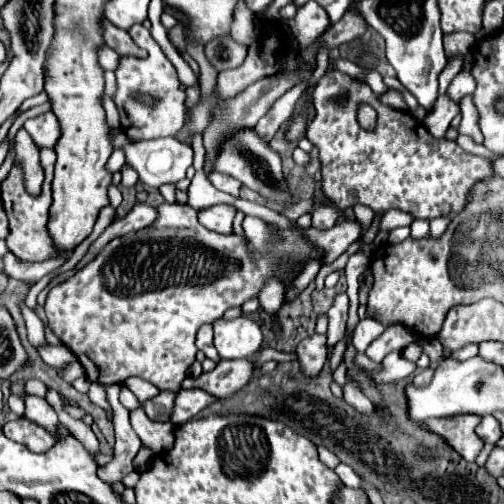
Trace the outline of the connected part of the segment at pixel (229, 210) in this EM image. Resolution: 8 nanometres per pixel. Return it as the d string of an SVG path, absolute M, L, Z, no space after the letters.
M216 204L198 210L198 220L204 228L220 232L220 234L232 234L232 222L236 216L236 208L232 204Z

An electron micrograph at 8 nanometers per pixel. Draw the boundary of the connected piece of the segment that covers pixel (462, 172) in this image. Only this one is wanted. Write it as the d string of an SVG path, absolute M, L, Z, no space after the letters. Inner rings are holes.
M332 70L332 72L326 72L314 86L316 116L310 122L308 130L310 130L310 142L320 148L322 190L326 194L326 198L330 200L330 204L320 204L314 210L314 214L312 214L314 228L330 230L336 224L340 210L354 206L358 202L370 206L374 212L386 212L390 208L400 208L400 210L410 212L414 218L426 218L426 220L432 220L438 216L450 216L454 210L460 212L466 206L466 196L476 180L492 176L490 160L464 152L454 140L434 138L426 130L426 126L420 120L416 120L410 112L398 112L398 110L392 110L392 108L386 108L384 104L380 104L378 96L370 90L368 84L366 84L366 88L354 88L354 92L350 92L350 104L346 104L346 108L334 108L334 104L330 104L330 96L334 96L334 92L342 92L342 88L346 88L346 84L350 84L350 76L346 76L338 70ZM360 104L368 104L376 110L378 120L376 120L374 130L366 130L358 124L356 114L358 114Z

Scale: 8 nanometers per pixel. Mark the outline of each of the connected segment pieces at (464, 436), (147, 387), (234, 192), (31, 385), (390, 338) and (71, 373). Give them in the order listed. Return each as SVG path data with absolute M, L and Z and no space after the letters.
M454 416L454 418L434 418L426 420L422 428L426 432L438 434L450 448L454 448L466 462L472 462L482 450L482 440L474 434L480 416Z
M128 378L124 382L124 386L128 386L132 390L132 394L138 398L140 404L144 404L146 400L150 400L150 398L154 398L154 396L160 394L160 390L154 384L150 384L150 382L142 380L142 378Z
M212 172L212 174L208 174L208 180L210 180L210 184L212 184L214 188L218 188L218 190L230 194L230 196L238 196L238 192L240 192L240 184L238 184L238 180L234 180L232 176Z
M37 379L28 380L25 384L25 392L29 395L37 395L40 397L45 397L47 392L47 387L44 383Z
M401 324L391 325L386 328L368 348L366 348L366 356L374 362L382 362L382 358L390 352L400 351L409 342L417 339L418 335L414 330Z
M78 361L69 364L64 370L62 370L62 372L59 372L59 375L68 383L72 383L75 379L84 374L85 370Z

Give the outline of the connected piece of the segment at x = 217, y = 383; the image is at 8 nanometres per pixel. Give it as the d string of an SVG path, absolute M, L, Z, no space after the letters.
M220 360L210 372L202 372L198 378L186 377L183 389L199 388L212 394L214 398L226 398L244 388L254 372L250 360Z

